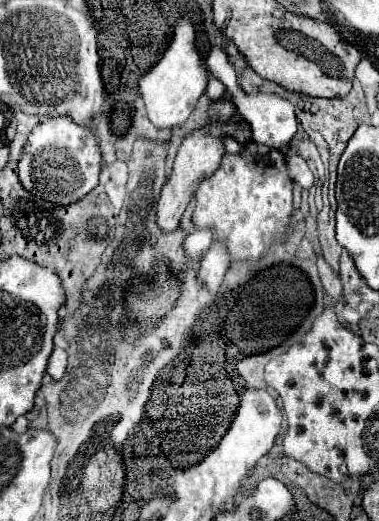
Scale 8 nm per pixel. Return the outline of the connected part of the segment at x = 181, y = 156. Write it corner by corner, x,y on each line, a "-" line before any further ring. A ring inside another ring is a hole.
248,123
240,125
240,131
238,129
228,129
224,125
222,127
206,125
206,127
198,129
198,131
192,131
182,141
182,145
178,149
178,155
176,155
176,161
174,161
174,167
172,167
172,173
170,173
166,185
162,187
162,195
160,195
160,201
158,201
158,225
164,231
172,231
172,229
178,227
180,217
182,217
186,205
190,203
190,199
194,197
200,181
204,181
206,177
210,177
220,167
220,161
226,155
224,137
232,137
240,145
246,145
248,141
252,141
252,131
250,131

